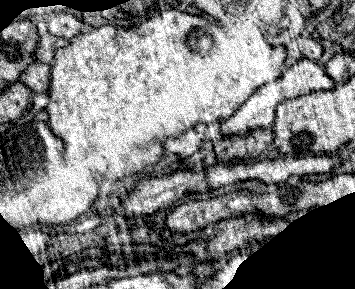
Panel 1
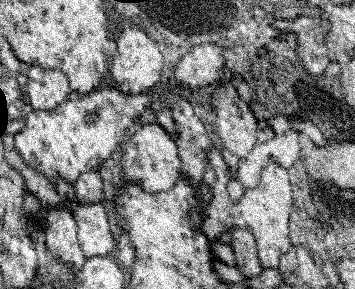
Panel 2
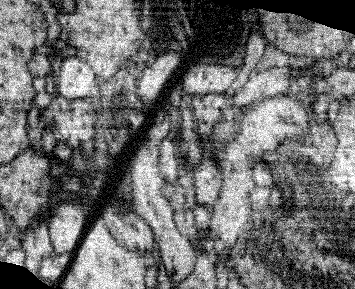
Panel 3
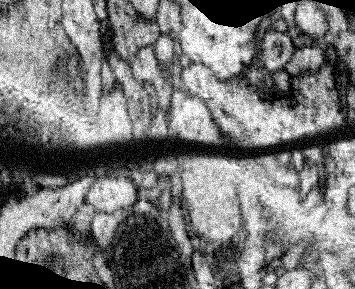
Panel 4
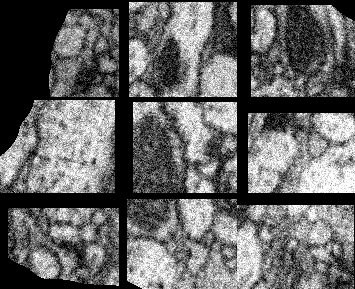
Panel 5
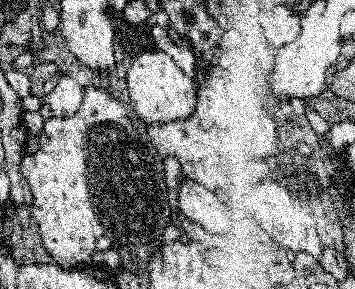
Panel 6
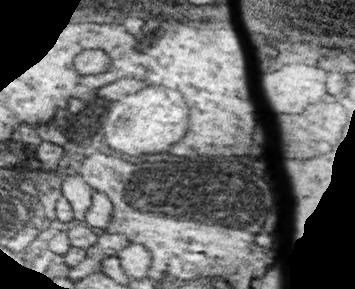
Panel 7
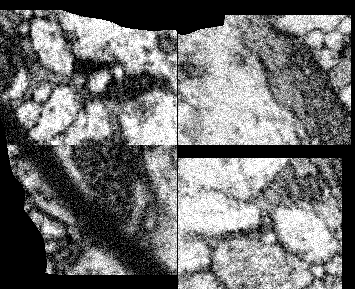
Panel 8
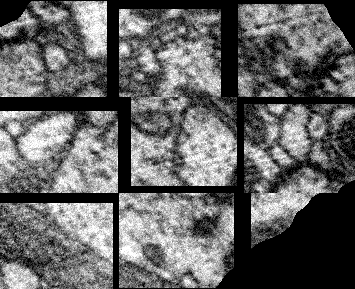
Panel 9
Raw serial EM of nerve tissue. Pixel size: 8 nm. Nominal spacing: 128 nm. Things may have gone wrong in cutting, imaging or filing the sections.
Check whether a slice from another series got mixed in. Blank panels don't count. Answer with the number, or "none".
1

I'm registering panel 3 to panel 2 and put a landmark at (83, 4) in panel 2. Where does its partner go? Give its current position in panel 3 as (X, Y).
(138, 8)

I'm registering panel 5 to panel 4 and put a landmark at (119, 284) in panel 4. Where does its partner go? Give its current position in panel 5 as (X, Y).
(339, 35)

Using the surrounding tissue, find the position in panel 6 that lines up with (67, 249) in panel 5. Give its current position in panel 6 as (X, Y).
(88, 282)

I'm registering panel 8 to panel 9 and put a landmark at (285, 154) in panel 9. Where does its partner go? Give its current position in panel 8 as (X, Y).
(77, 99)

